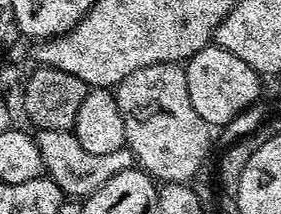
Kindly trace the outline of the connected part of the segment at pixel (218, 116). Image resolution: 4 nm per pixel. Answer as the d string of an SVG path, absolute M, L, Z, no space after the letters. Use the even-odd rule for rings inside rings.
M209 45L189 57L184 74L190 87L190 103L194 103L194 111L198 111L210 127L224 125L234 120L243 109L250 108L260 93L262 82L261 75L242 59L217 45Z

